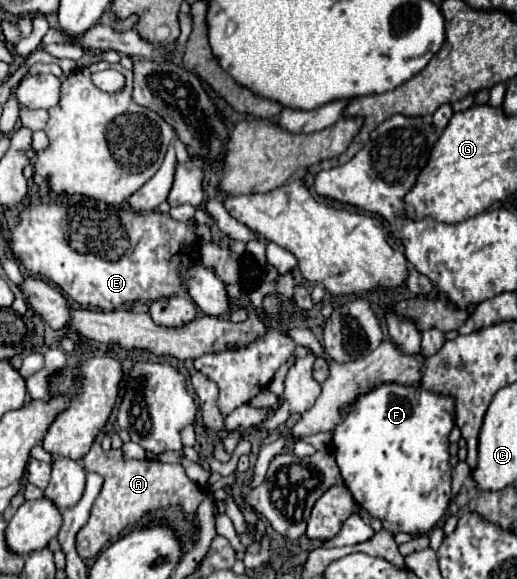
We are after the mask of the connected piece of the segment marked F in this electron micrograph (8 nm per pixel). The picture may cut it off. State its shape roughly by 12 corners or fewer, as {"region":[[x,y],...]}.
{"region":[[382,384],[334,428],[384,530],[446,516],[454,400]]}

